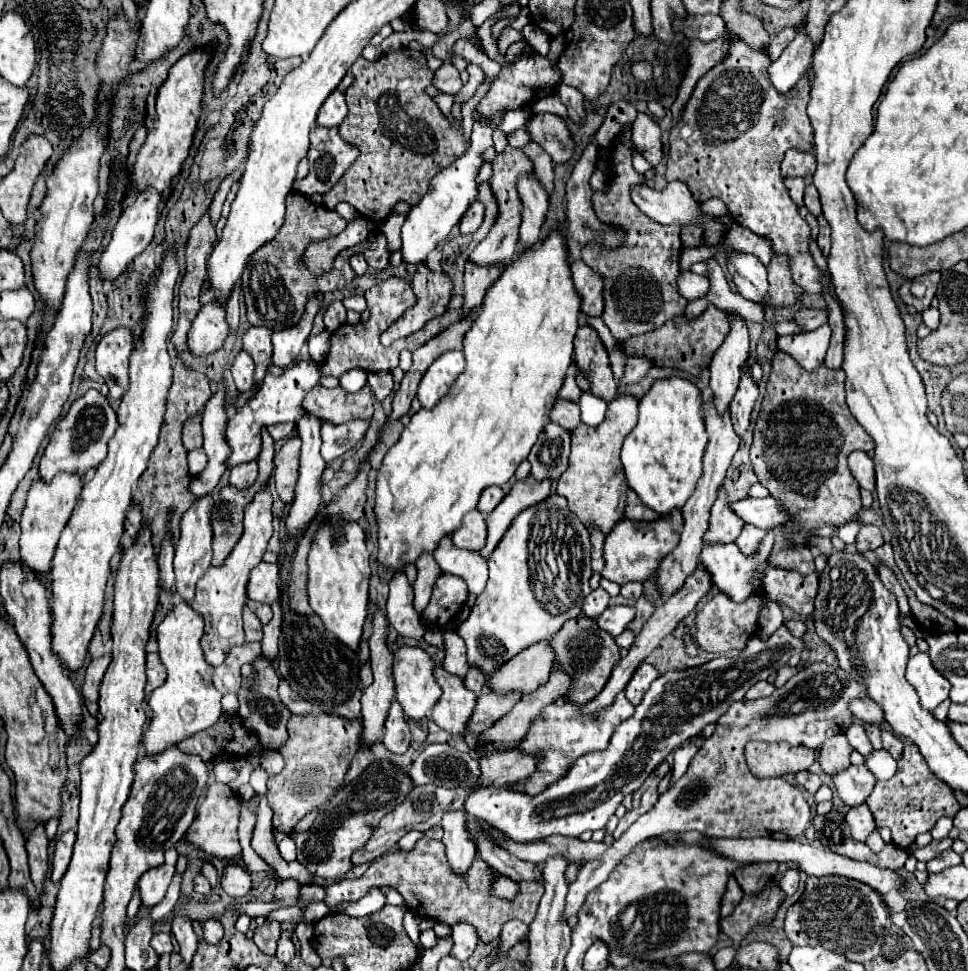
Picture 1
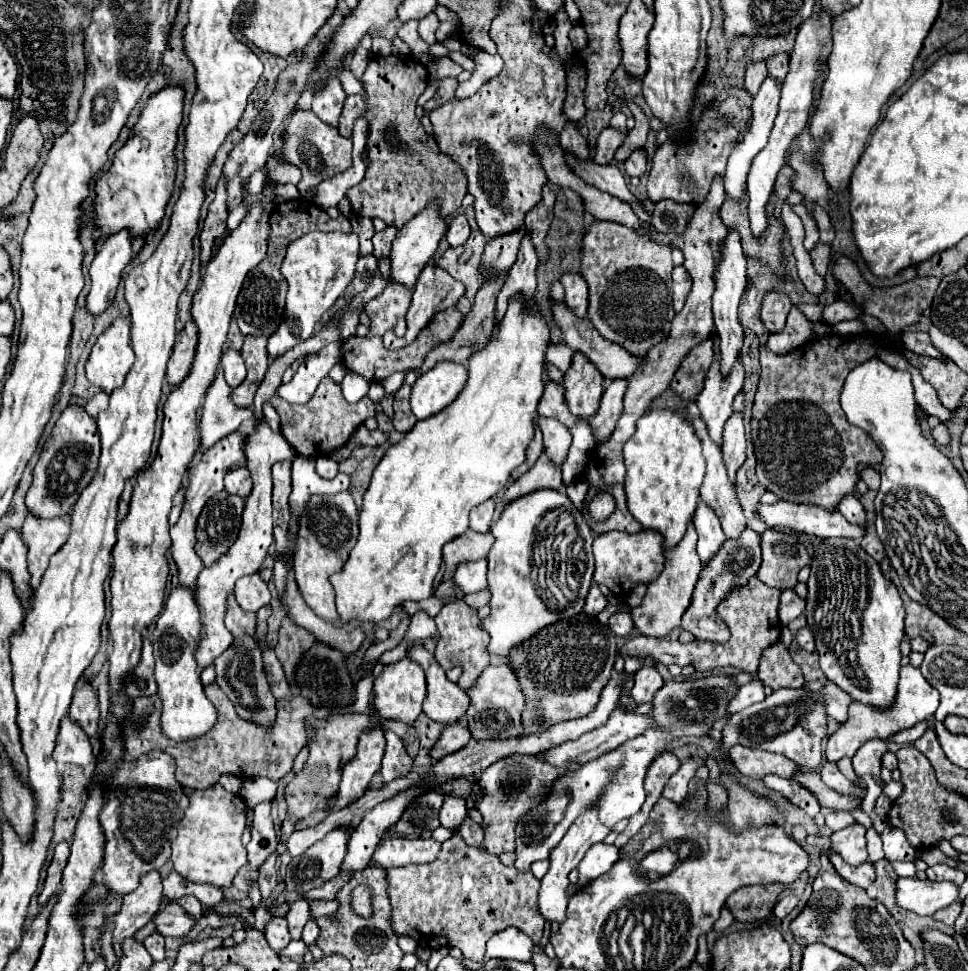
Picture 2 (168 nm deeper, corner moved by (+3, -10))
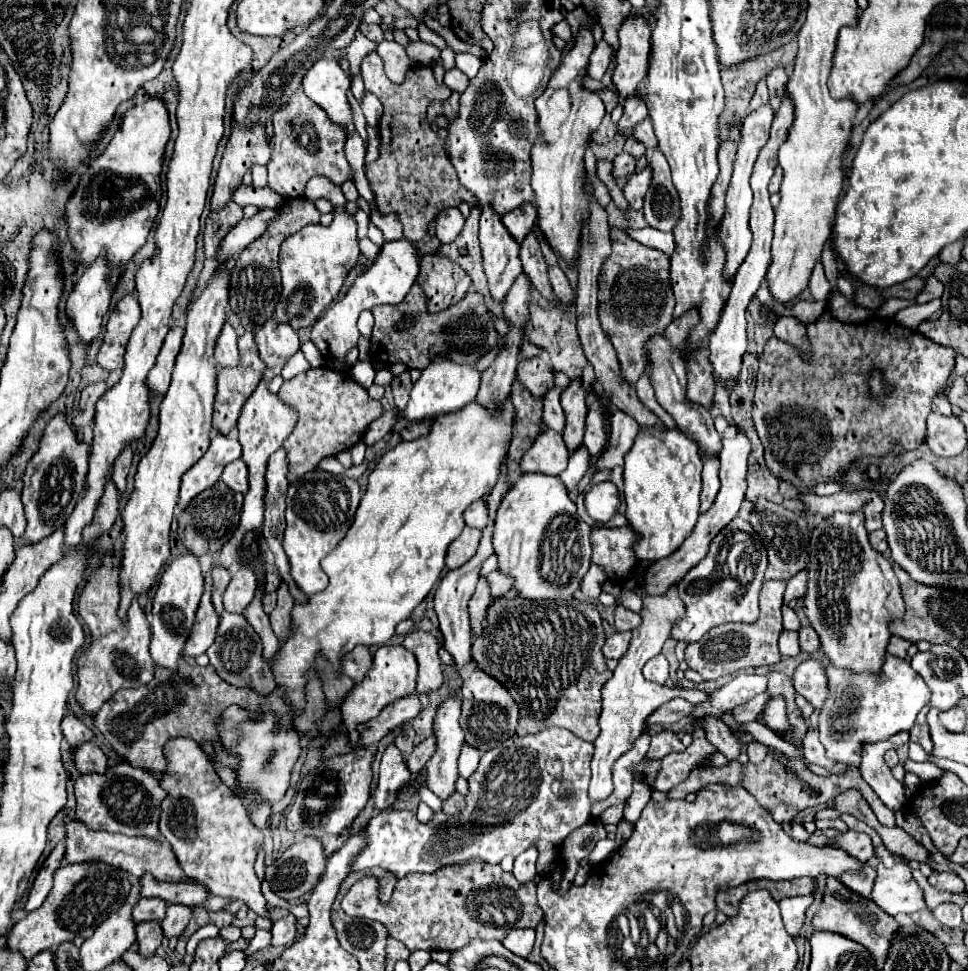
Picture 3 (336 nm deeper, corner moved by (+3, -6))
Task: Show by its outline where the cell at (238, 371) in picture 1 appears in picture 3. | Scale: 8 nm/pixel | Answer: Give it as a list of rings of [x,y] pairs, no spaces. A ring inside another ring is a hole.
[[[225,322],[217,344],[215,344],[215,362],[221,368],[239,366],[239,350],[237,350],[237,334],[229,322]]]

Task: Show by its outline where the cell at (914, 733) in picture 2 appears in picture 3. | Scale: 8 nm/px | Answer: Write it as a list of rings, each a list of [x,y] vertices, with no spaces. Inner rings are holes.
[[[901,731],[885,742],[875,742],[863,748],[863,760],[859,770],[861,778],[873,788],[873,792],[889,810],[899,810],[907,800],[905,800],[903,786],[893,778],[891,768],[883,760],[883,754],[889,748],[899,748],[907,744],[909,737],[908,731]]]

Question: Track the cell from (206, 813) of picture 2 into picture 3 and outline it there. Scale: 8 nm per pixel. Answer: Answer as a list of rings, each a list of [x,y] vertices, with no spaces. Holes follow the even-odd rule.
[[[169,740],[165,744],[165,756],[167,768],[159,782],[169,798],[161,804],[159,832],[173,846],[183,872],[191,880],[205,884],[213,894],[243,900],[253,912],[267,918],[267,902],[253,870],[263,834],[253,826],[241,800],[219,780],[215,768],[195,740]]]

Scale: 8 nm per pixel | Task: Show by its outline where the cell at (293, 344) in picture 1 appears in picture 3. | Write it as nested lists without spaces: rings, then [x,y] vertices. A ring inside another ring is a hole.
[[[315,176],[307,182],[304,196],[311,201],[319,198],[333,200],[335,218],[329,226],[309,224],[301,228],[299,232],[291,234],[281,246],[279,270],[281,270],[283,288],[281,288],[281,298],[279,298],[273,318],[277,322],[291,324],[297,330],[311,326],[321,316],[321,312],[337,298],[345,276],[357,264],[357,258],[361,254],[359,242],[357,242],[357,224],[355,224],[355,218],[349,216],[345,210],[347,200],[341,188],[331,184],[323,176]]]

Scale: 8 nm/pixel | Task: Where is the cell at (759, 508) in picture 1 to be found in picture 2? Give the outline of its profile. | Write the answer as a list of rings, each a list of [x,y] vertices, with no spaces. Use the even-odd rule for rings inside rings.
[[[793,502],[759,504],[757,516],[767,526],[779,526],[805,534],[815,534],[819,538],[859,540],[867,532],[861,526],[849,524],[839,512],[827,512],[819,506],[807,506],[807,504],[793,504]]]

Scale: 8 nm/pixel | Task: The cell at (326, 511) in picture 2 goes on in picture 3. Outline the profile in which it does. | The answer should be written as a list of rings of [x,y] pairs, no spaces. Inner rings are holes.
[[[307,472],[289,484],[287,490],[287,528],[283,548],[289,558],[291,576],[305,596],[313,596],[327,586],[327,576],[321,570],[321,560],[339,544],[349,526],[353,524],[355,510],[361,502],[359,482],[329,472]]]

